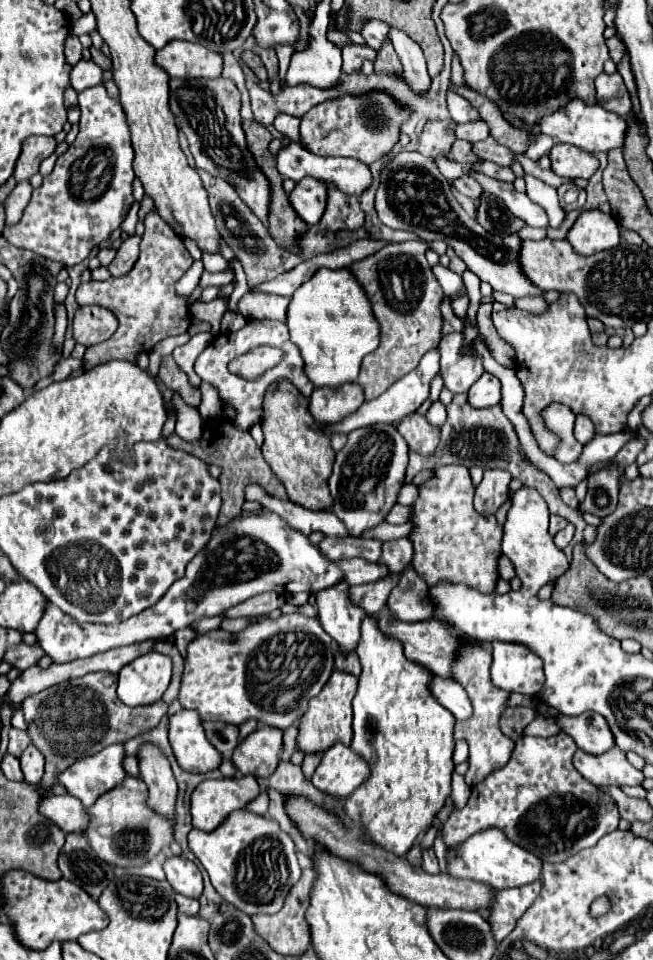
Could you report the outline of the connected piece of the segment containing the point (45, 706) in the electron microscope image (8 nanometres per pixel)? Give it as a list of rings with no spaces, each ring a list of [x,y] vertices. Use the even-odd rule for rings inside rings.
[[[88,673],[84,677],[52,685],[22,703],[30,741],[46,759],[42,785],[54,785],[56,777],[78,759],[78,751],[82,759],[94,755],[94,751],[102,751],[106,745],[124,743],[144,731],[150,731],[150,727],[156,727],[166,715],[168,705],[164,701],[142,707],[124,705],[116,697],[116,683],[118,675],[114,673]]]

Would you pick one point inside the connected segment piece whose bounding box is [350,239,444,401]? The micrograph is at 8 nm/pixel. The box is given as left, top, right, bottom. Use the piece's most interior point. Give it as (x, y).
(406, 296)

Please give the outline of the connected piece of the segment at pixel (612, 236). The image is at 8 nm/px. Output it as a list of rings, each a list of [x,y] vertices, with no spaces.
[[[598,209],[584,211],[568,231],[568,241],[578,255],[594,255],[620,243],[618,221]]]

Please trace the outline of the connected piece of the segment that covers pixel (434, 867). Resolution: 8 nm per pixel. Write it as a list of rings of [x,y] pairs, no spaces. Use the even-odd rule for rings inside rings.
[[[432,849],[424,851],[424,865],[422,865],[422,869],[424,869],[426,873],[430,873],[430,875],[438,875],[438,873],[440,873],[438,859],[436,859],[436,855],[434,855]]]

